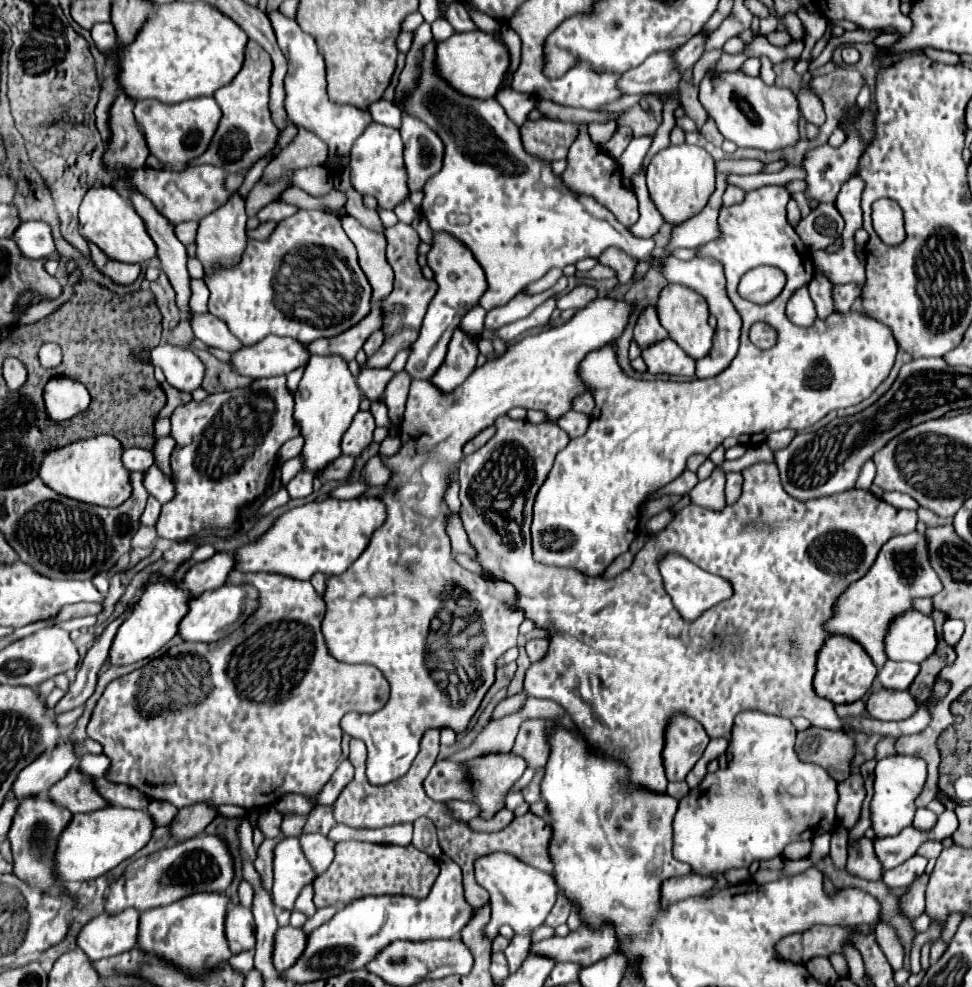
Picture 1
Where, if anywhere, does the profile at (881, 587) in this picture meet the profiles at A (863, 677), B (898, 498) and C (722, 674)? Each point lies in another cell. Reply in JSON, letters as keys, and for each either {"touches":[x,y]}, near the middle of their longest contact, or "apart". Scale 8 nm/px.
{"A":{"touches":[861,644]},"B":"apart","C":{"touches":[861,577]}}

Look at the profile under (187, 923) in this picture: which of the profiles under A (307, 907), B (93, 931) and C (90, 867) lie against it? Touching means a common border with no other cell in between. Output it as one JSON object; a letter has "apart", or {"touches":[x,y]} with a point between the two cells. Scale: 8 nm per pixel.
{"A":"apart","B":{"touches":[138,929]},"C":"apart"}

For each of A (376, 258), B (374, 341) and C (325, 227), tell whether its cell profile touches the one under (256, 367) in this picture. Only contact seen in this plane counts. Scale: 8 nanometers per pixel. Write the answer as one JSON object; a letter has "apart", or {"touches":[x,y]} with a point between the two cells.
{"A":"apart","B":"apart","C":{"touches":[278,335]}}

